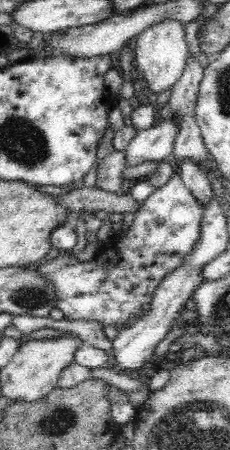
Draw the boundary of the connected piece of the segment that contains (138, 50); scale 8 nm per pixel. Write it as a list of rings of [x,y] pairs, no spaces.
[[[163,19],[153,27],[147,27],[136,39],[133,65],[141,72],[145,85],[151,93],[158,95],[163,91],[171,91],[173,85],[181,79],[183,69],[187,65],[188,47],[185,40],[185,28],[183,23],[173,19]]]

